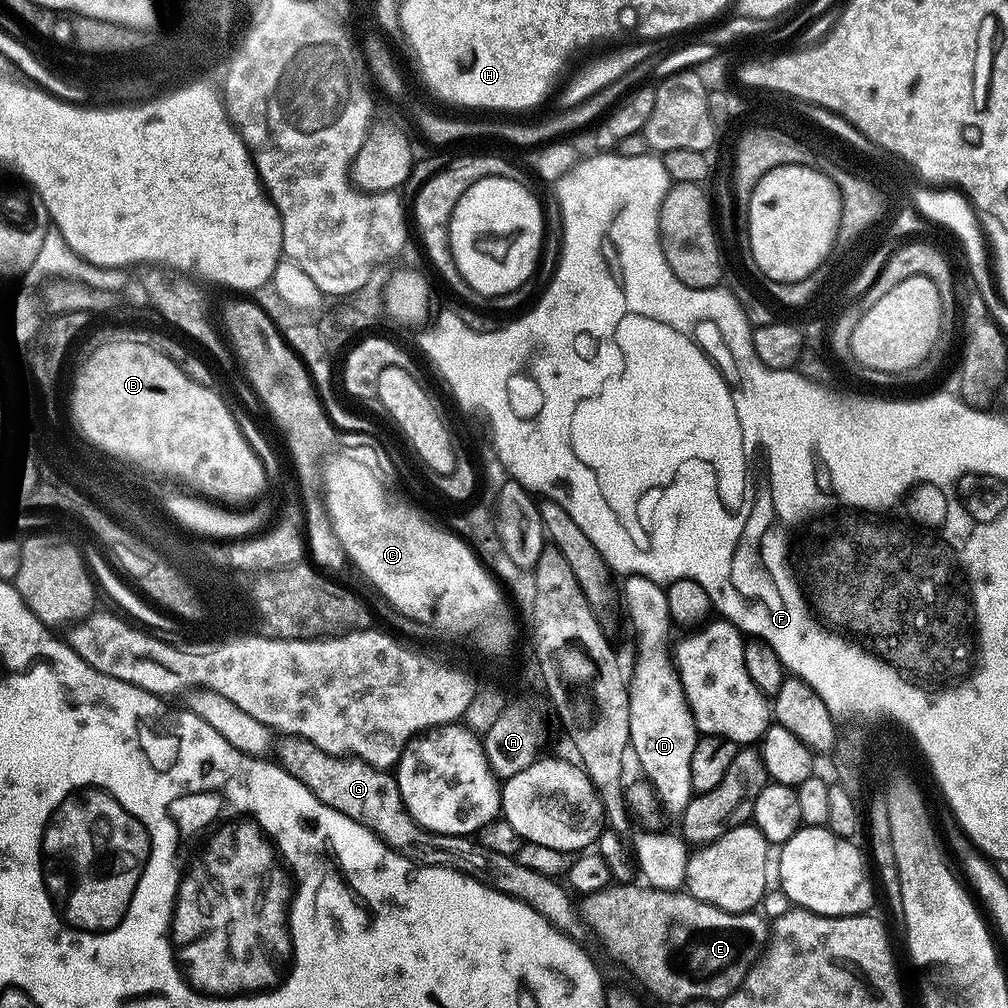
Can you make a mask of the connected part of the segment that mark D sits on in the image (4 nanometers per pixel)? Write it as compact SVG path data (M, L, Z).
M630 576L623 583L622 604L624 600L624 608L636 631L636 661L628 676L630 752L633 757L636 755L644 771L641 772L643 779L651 784L665 813L679 818L694 795L690 782L690 757L694 755L698 733L674 659L674 623L666 588L645 576Z

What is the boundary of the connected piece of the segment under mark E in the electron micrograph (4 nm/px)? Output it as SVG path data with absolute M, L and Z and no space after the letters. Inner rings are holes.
M613 882L583 897L578 904L578 916L600 939L610 959L617 960L650 995L676 1006L694 998L724 1000L760 959L770 935L769 921L759 911L727 912L694 898L687 890L658 889L644 882Z

